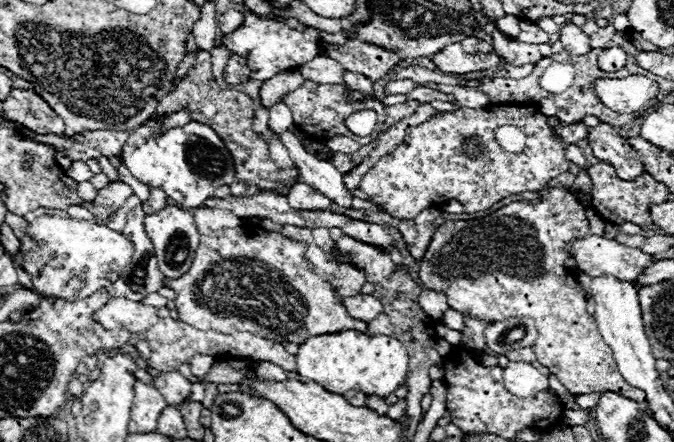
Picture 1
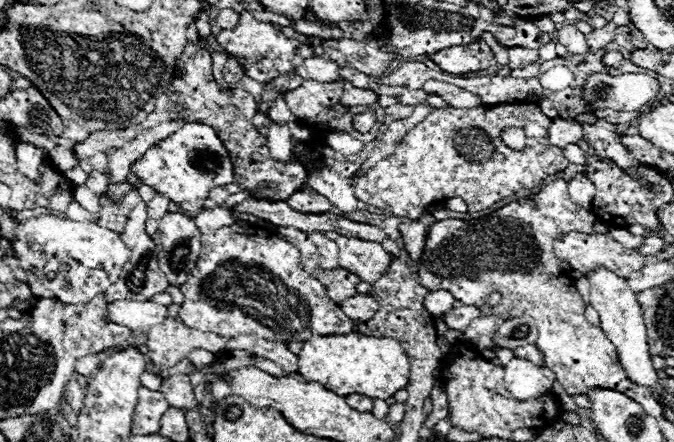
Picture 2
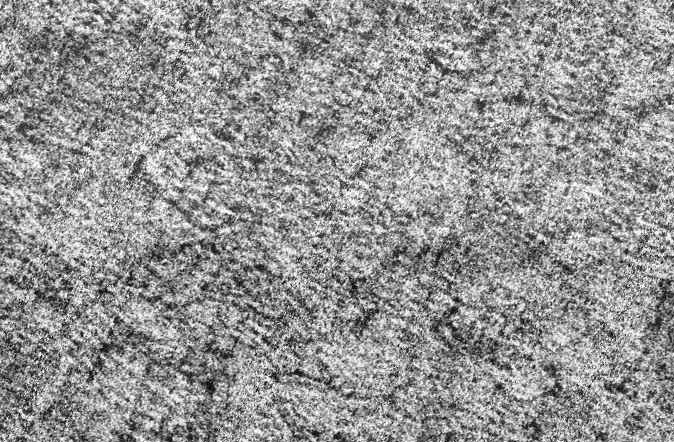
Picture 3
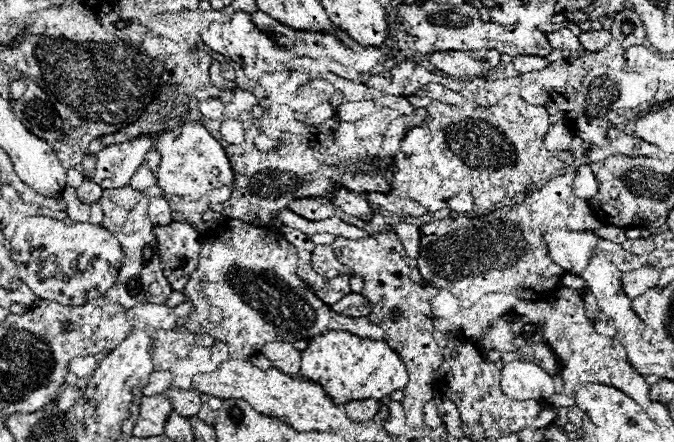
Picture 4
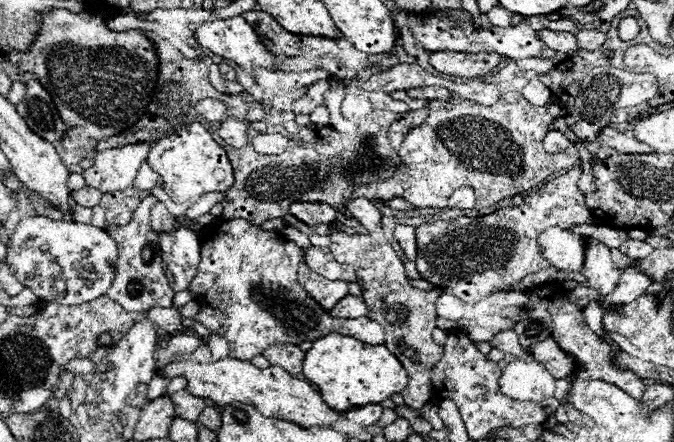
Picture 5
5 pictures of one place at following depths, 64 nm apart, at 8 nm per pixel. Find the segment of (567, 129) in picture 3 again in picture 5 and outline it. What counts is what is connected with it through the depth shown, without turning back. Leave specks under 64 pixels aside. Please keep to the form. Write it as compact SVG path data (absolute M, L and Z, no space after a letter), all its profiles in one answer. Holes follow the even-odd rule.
M550 130L546 136L544 136L544 150L546 152L550 152L550 154L554 154L554 152L562 152L562 150L566 150L568 146L570 146L570 140L560 132L560 130Z

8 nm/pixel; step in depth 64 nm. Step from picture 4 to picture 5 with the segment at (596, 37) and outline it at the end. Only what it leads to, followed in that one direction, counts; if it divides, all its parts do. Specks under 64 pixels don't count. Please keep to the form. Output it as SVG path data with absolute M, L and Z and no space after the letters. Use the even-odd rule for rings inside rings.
M580 30L576 34L576 40L578 40L578 48L598 50L606 42L606 34L600 30Z

